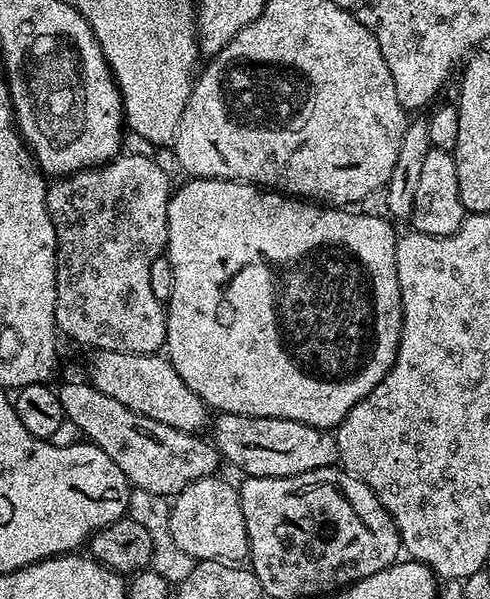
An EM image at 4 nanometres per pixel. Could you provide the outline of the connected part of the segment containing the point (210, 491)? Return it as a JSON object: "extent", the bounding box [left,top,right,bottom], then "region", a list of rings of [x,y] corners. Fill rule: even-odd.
{"extent":[171,474,249,562],"region":[[[214,474],[199,478],[171,500],[171,536],[175,545],[179,546],[184,554],[191,554],[197,562],[241,562],[249,554],[249,539],[247,526],[243,522],[240,491],[219,477],[220,475]]]}

